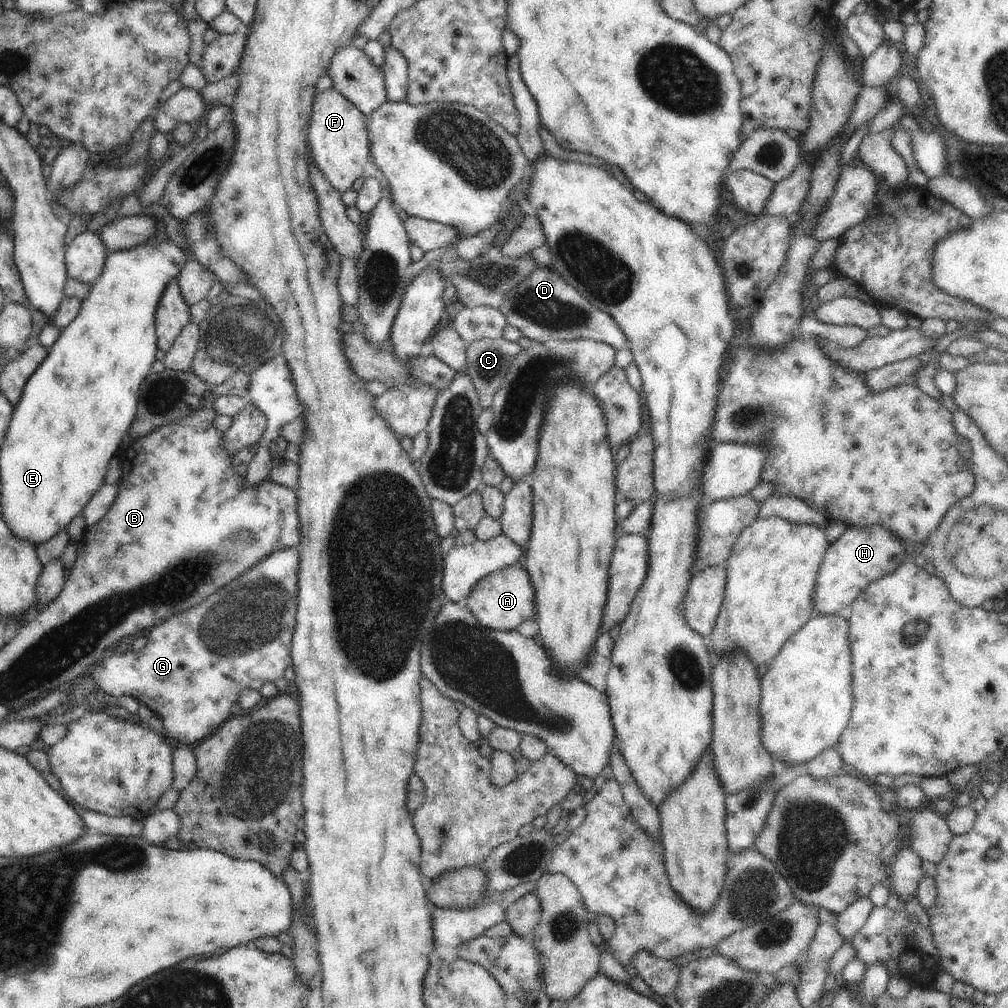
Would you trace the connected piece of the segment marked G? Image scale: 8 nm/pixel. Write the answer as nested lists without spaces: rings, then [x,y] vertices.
[[[286,548],[266,557],[260,564],[223,586],[199,605],[170,617],[146,634],[147,643],[139,651],[127,654],[110,651],[92,668],[98,687],[115,698],[124,695],[147,706],[162,723],[162,736],[176,745],[194,747],[209,737],[232,715],[234,702],[242,691],[259,691],[267,682],[275,682],[292,666],[290,654],[296,624],[296,578],[298,548]]]

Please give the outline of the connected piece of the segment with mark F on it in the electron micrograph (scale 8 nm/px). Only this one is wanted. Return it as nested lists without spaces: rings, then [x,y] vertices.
[[[328,89],[315,97],[309,126],[309,154],[322,176],[343,193],[363,177],[364,166],[371,157],[367,134],[367,118],[341,92]]]

